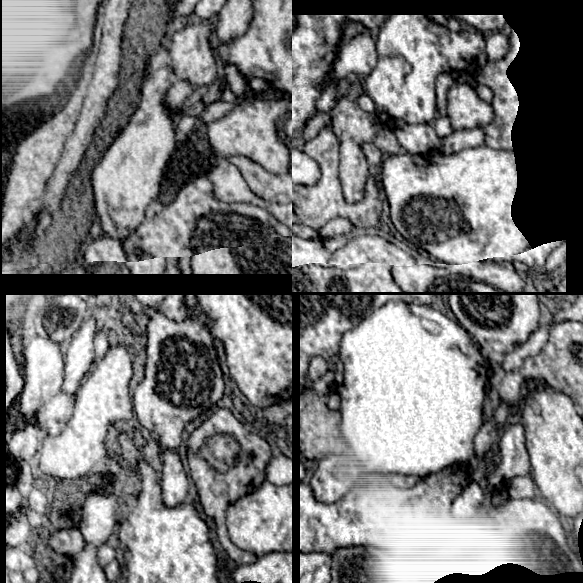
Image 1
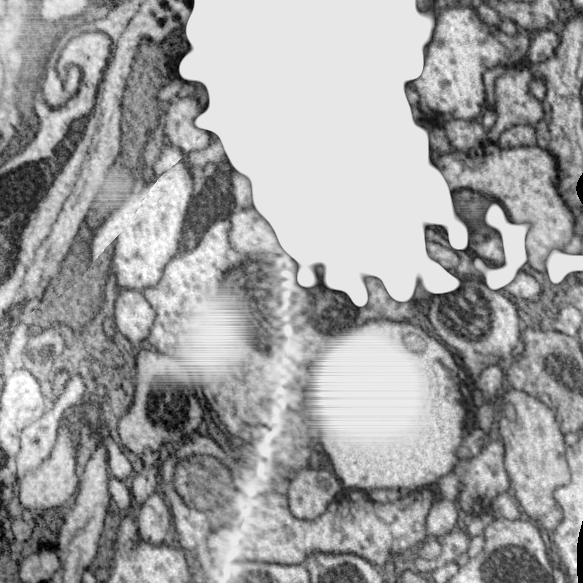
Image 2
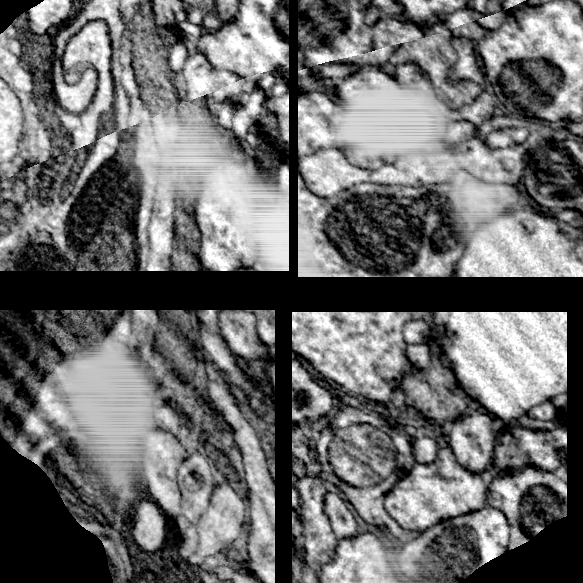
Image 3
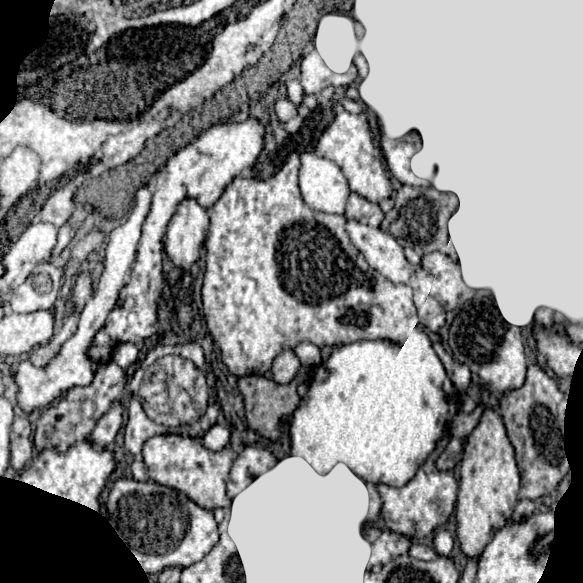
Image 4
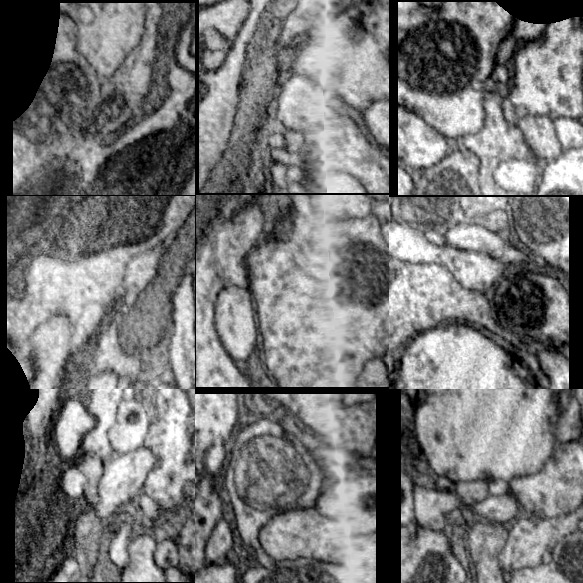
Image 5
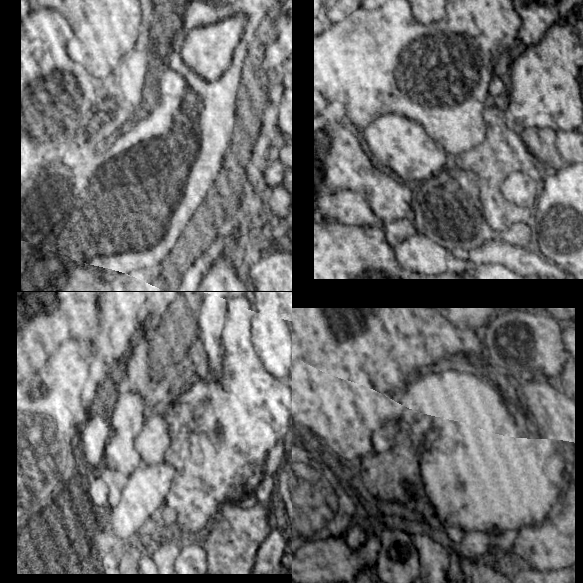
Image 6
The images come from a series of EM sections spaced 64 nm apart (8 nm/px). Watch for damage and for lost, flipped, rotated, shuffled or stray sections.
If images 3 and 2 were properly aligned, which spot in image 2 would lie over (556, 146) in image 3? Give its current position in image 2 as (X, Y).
(471, 283)

